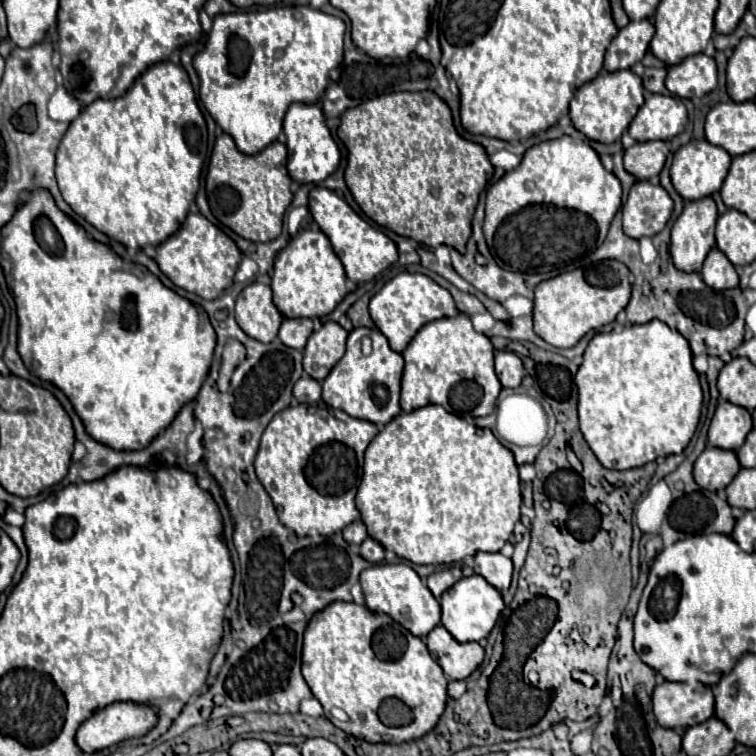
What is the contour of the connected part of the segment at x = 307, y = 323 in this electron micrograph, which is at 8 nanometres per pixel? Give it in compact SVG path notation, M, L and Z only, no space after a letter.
M286 318L278 330L278 338L284 346L304 350L308 336L312 334L312 320L310 318Z

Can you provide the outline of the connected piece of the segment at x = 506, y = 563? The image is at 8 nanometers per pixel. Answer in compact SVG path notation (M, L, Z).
M478 552L474 556L474 572L484 576L496 590L504 592L510 586L512 578L512 560L502 556L500 552Z

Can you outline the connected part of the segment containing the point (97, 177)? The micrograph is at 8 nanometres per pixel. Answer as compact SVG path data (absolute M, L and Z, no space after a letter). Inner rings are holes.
M172 62L154 64L134 82L126 96L96 100L80 110L56 154L58 188L72 210L108 238L134 250L148 244L158 246L178 230L196 198L206 160L206 138L206 122L186 70Z

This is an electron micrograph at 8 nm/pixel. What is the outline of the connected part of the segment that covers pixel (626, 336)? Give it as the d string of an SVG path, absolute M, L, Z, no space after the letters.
M660 320L626 326L620 332L596 334L584 352L584 362L574 382L578 388L580 431L604 468L628 470L654 462L658 456L682 454L696 432L702 398L700 380L692 366L692 352L688 340Z

